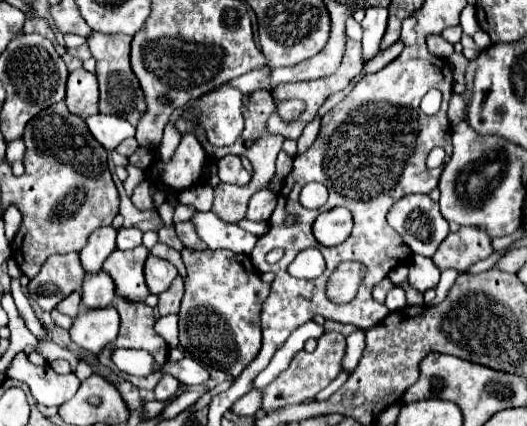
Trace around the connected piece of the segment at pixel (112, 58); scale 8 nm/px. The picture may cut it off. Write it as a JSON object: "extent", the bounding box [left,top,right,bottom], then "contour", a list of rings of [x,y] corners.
{"extent":[87,31,145,125],"contour":[[[93,31],[87,37],[87,45],[93,57],[97,59],[97,79],[99,79],[99,93],[101,93],[99,111],[119,115],[127,119],[131,125],[137,125],[139,117],[145,111],[145,105],[143,105],[143,91],[129,65],[129,43],[131,37],[127,35],[107,35],[107,33]]]}

